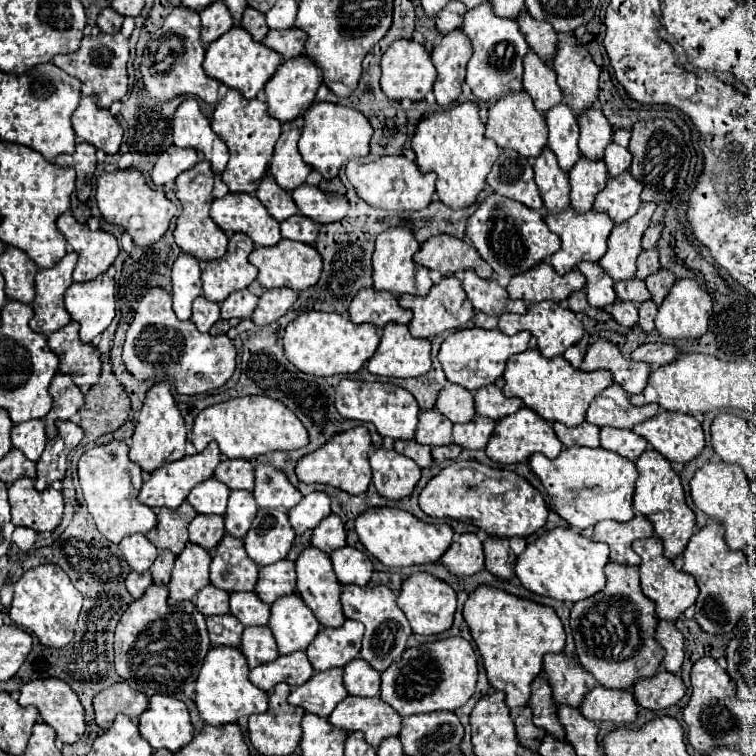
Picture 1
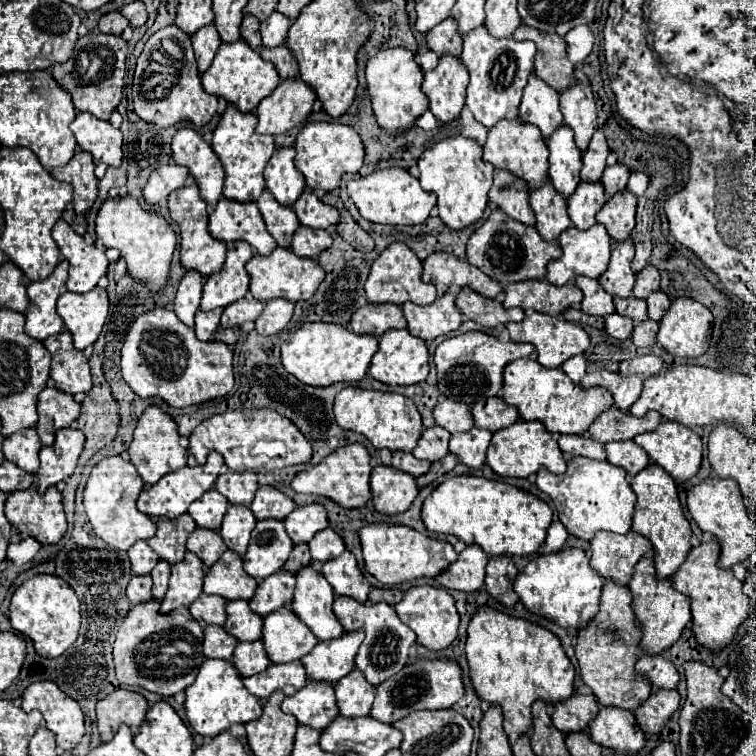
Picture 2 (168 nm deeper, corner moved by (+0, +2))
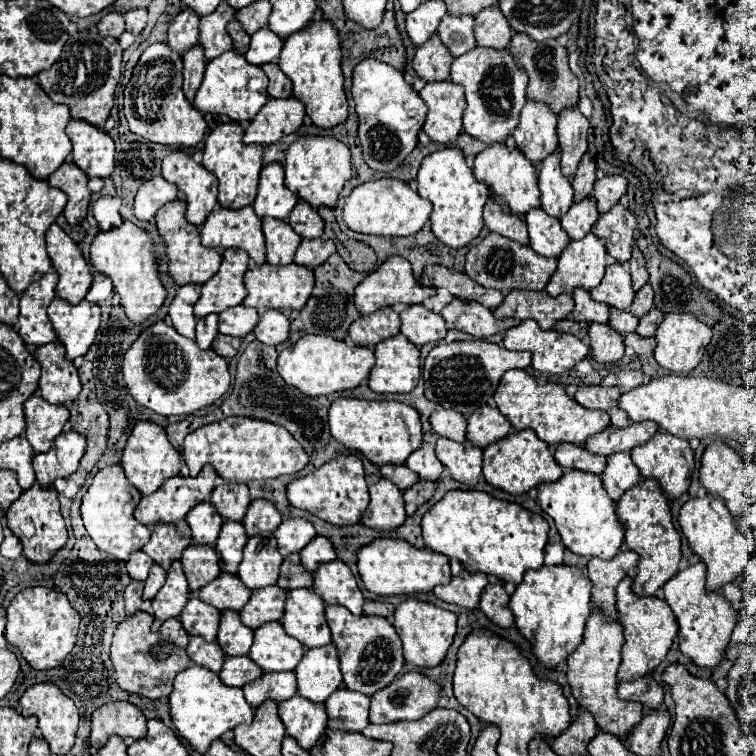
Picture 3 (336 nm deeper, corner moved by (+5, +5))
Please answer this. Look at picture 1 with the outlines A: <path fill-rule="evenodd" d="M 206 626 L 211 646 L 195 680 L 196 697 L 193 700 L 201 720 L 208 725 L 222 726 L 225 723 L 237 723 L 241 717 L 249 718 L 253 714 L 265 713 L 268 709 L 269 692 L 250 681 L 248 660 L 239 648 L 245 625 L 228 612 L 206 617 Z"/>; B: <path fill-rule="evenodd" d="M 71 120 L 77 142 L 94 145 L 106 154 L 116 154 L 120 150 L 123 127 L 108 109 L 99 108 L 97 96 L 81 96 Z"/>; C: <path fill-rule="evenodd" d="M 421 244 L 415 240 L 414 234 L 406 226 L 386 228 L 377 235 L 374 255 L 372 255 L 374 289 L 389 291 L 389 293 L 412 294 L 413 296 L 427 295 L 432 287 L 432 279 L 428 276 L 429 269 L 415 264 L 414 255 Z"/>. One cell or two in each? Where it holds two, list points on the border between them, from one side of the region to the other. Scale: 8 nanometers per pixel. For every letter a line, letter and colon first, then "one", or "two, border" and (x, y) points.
A: two, border (211, 646), (226, 644), (238, 648)
B: one
C: one

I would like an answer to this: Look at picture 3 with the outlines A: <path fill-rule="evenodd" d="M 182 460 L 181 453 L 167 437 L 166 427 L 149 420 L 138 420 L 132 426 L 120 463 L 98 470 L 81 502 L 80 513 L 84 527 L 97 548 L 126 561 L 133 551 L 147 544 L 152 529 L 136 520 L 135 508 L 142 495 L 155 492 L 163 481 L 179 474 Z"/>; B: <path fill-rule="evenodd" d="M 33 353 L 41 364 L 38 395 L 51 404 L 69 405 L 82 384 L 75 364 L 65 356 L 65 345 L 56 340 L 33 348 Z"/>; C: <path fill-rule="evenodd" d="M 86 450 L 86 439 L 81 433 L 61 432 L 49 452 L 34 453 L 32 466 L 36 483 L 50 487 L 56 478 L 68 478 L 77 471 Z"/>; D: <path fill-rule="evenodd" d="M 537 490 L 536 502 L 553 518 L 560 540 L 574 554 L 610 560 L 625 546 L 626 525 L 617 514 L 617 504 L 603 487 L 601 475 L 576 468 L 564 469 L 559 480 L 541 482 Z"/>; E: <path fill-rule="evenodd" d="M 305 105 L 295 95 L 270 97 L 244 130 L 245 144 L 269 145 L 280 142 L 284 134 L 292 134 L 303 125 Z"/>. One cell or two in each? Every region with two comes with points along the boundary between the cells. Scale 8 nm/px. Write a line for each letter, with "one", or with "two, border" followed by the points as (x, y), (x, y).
A: two, border (120, 463), (126, 479), (137, 488), (141, 495)
B: one
C: one
D: one
E: one

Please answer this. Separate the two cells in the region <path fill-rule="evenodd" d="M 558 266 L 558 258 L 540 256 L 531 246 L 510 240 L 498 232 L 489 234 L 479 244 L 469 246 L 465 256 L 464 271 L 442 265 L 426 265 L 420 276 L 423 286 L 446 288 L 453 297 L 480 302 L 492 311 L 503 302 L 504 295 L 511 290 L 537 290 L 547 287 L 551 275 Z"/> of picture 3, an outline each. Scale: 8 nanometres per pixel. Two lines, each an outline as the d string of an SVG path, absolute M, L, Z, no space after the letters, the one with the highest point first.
M489 231L479 244L469 246L465 256L464 271L481 286L499 290L506 295L511 290L545 289L557 266L558 258L540 256L531 246L510 240L498 232Z
M426 265L420 276L423 286L446 288L453 297L480 302L492 311L503 302L504 294L499 290L481 286L473 281L465 271L458 271L442 265Z

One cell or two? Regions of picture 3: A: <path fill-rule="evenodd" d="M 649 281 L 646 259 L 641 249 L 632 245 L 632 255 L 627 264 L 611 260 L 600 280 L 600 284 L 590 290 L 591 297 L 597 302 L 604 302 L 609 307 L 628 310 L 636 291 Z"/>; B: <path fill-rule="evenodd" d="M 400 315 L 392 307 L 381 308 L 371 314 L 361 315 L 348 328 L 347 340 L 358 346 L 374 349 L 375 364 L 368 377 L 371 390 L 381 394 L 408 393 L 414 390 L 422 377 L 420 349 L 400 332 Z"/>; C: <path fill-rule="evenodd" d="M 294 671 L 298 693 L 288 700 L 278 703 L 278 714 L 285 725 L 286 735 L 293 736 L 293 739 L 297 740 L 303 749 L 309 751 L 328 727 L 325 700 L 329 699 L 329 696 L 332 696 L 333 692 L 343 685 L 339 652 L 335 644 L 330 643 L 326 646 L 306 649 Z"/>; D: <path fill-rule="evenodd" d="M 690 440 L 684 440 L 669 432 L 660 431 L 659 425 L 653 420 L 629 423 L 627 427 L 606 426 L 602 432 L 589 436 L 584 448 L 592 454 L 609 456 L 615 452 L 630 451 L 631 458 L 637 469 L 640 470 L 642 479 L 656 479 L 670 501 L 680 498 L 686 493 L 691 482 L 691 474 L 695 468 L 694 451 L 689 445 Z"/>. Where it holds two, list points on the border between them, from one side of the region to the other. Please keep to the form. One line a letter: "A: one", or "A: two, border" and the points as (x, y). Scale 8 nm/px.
A: two, border (626, 264), (631, 278), (631, 286), (635, 291)
B: two, border (399, 332), (381, 339), (372, 347)
C: two, border (297, 693), (306, 699), (324, 703)
D: two, border (659, 431), (636, 445), (630, 451)

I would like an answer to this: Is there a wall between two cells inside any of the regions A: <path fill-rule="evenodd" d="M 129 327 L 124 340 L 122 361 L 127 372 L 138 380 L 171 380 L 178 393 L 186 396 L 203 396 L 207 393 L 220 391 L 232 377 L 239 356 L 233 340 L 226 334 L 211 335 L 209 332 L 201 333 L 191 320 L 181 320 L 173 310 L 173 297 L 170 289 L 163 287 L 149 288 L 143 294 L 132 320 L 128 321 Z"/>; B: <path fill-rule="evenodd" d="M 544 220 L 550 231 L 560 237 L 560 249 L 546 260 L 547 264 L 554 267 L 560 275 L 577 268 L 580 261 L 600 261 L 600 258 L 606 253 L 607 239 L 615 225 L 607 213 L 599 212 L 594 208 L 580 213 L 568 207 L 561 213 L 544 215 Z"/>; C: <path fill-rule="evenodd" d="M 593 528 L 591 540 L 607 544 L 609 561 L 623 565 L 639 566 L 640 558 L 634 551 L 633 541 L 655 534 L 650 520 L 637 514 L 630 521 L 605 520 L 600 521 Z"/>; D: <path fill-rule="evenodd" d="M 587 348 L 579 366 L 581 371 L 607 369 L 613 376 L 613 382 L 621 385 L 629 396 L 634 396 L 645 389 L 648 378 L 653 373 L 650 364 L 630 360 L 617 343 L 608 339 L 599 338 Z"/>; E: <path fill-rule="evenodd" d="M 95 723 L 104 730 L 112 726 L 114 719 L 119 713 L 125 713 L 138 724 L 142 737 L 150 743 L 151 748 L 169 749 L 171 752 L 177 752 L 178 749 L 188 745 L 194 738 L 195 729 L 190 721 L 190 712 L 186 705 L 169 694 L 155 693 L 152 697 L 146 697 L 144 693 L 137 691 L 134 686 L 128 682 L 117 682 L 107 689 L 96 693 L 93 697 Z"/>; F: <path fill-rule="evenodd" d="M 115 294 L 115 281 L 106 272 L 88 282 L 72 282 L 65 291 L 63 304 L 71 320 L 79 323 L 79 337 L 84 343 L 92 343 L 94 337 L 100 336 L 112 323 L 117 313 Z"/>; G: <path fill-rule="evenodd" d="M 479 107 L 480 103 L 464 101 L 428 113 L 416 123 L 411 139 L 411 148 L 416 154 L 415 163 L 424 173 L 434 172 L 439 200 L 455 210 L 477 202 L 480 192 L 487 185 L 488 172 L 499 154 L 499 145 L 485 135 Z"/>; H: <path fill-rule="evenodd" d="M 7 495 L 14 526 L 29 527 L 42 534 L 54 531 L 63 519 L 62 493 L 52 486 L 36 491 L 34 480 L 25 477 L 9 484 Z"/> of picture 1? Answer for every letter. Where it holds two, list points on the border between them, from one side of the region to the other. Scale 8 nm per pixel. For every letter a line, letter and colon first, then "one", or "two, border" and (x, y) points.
A: one
B: one
C: one
D: one
E: two, border (149, 698), (146, 709), (136, 720)
F: one
G: one
H: one

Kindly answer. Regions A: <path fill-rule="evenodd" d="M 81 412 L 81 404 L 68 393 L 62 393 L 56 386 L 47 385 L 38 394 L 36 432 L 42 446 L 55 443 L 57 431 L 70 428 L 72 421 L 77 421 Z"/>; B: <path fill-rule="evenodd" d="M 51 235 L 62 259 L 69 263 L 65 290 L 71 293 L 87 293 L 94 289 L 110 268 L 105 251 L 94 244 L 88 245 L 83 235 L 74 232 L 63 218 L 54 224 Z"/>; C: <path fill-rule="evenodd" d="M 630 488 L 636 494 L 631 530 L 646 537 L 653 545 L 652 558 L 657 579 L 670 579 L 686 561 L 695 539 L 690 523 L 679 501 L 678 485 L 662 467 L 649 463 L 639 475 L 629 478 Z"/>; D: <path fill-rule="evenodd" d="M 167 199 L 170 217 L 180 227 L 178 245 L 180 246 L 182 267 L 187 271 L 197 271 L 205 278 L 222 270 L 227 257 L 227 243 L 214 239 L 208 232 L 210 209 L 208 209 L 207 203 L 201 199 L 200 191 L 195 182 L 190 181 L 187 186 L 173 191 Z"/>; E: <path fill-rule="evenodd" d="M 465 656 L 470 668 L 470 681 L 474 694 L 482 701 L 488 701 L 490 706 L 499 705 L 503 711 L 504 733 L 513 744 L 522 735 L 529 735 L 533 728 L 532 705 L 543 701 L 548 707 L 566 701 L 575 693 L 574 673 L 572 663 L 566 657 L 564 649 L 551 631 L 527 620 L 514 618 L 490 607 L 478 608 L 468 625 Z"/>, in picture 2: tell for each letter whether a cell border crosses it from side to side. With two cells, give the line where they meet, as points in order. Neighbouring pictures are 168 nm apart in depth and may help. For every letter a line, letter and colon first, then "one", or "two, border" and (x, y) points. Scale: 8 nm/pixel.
A: one
B: one
C: one
D: one
E: one

